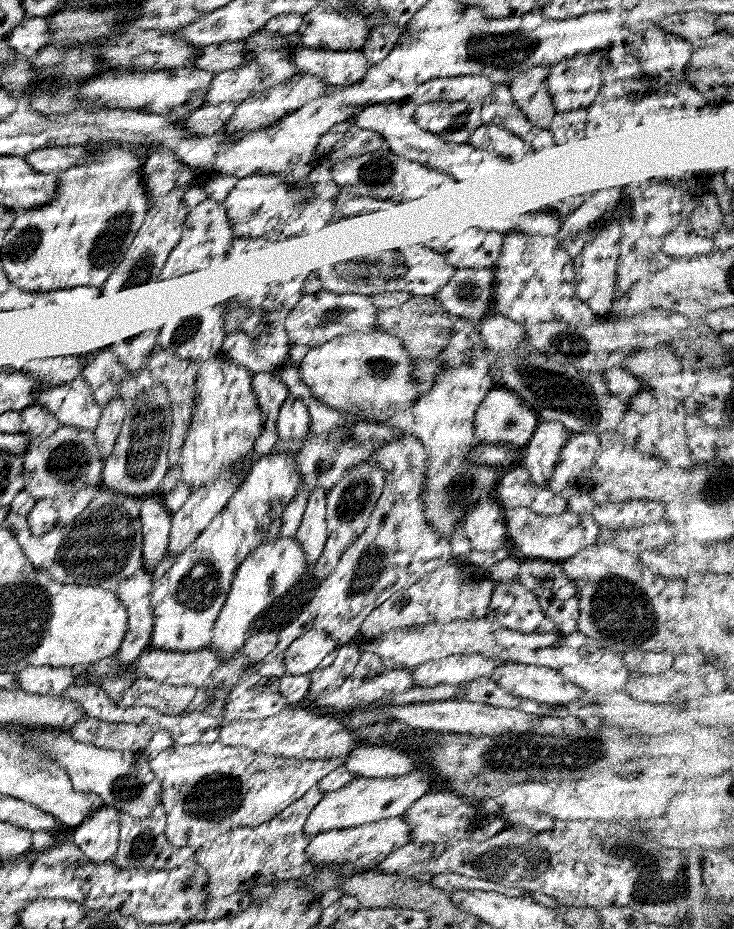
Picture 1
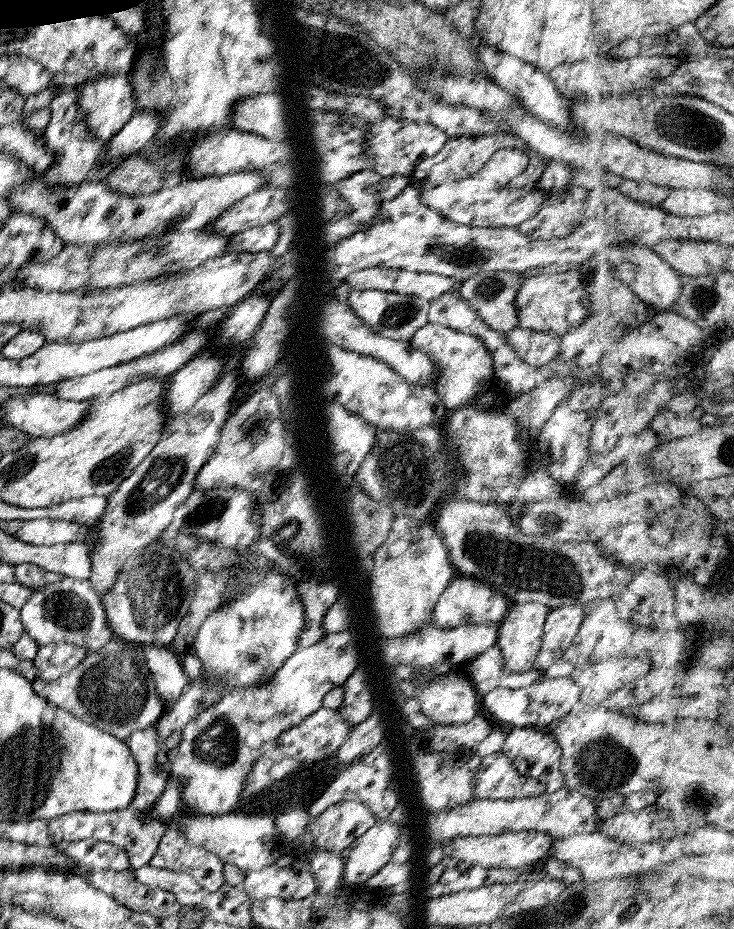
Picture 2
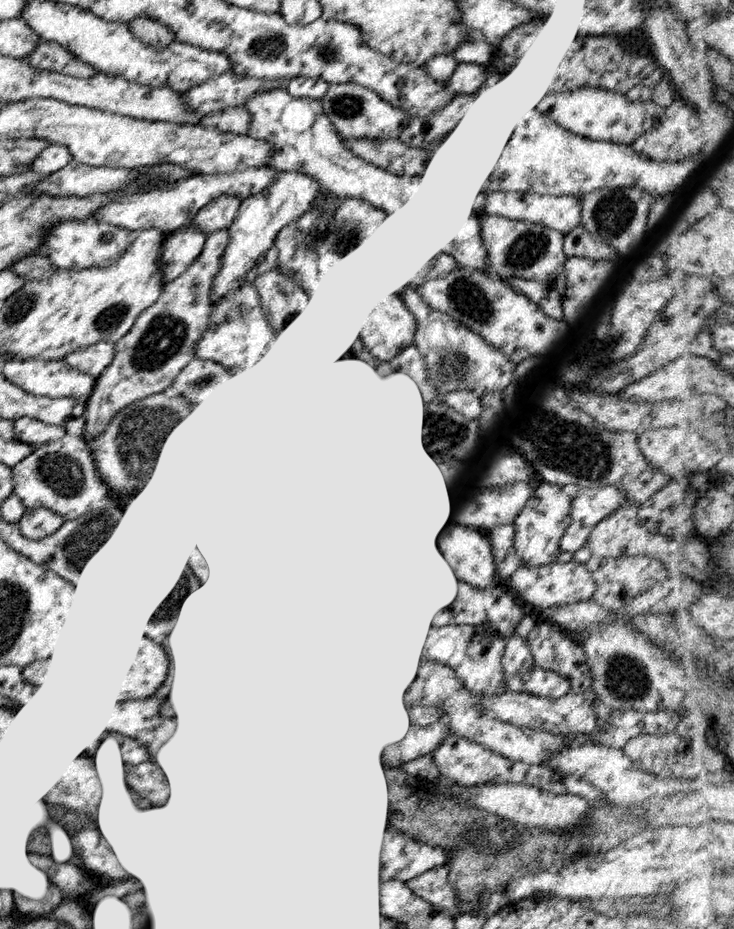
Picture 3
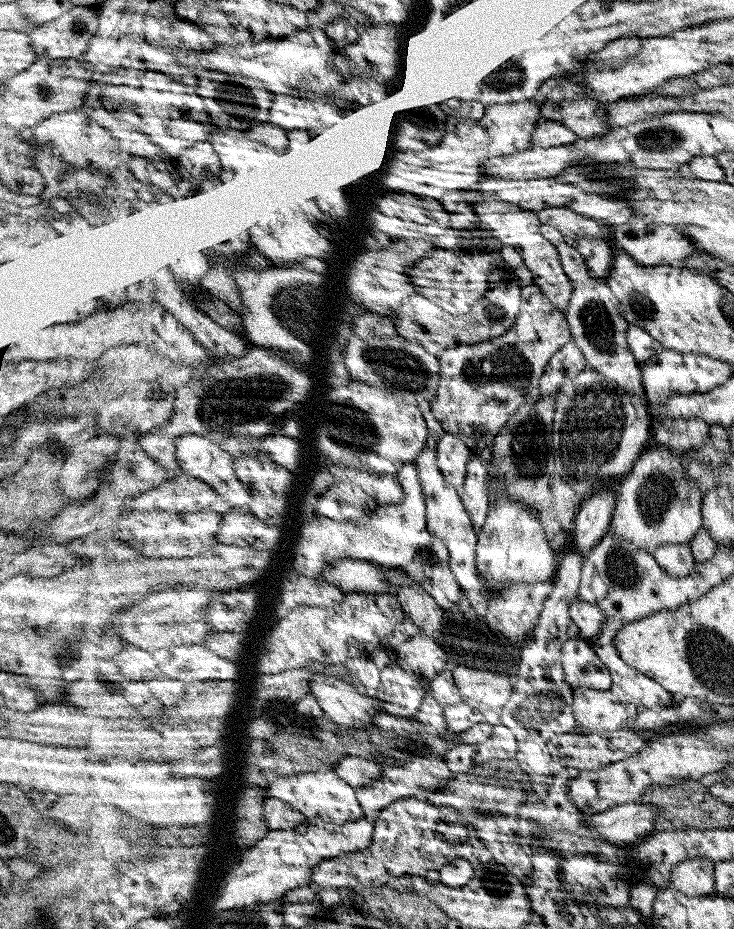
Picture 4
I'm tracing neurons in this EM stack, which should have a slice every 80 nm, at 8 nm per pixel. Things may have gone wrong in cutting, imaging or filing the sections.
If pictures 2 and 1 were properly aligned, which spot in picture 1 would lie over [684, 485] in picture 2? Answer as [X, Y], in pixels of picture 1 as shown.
[692, 313]

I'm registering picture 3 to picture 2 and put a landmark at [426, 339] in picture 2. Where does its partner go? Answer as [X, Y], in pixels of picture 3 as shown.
[564, 275]

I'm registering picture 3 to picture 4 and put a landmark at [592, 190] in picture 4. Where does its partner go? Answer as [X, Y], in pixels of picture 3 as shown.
[175, 188]

